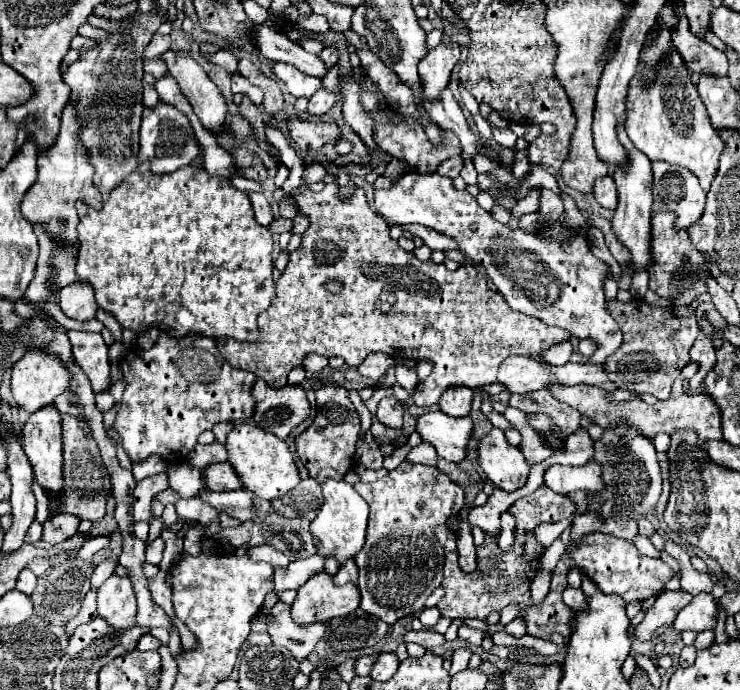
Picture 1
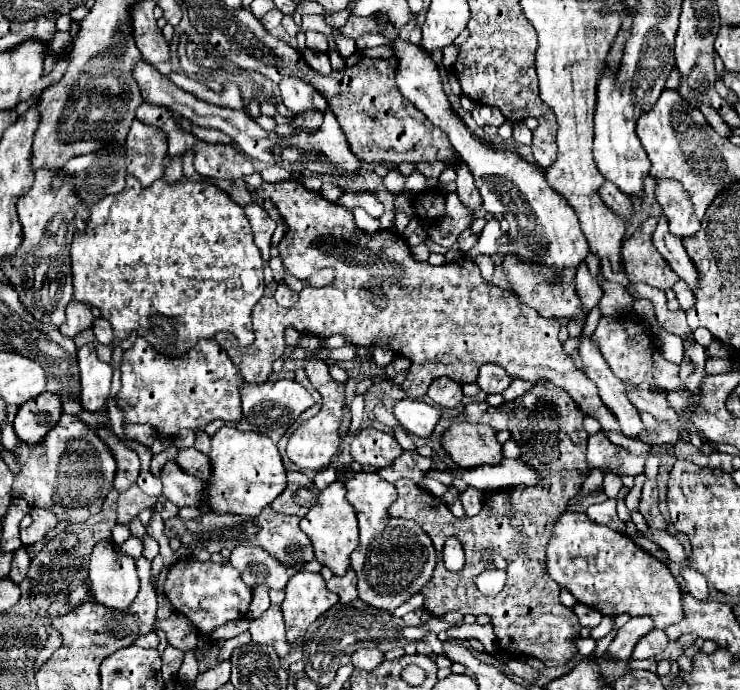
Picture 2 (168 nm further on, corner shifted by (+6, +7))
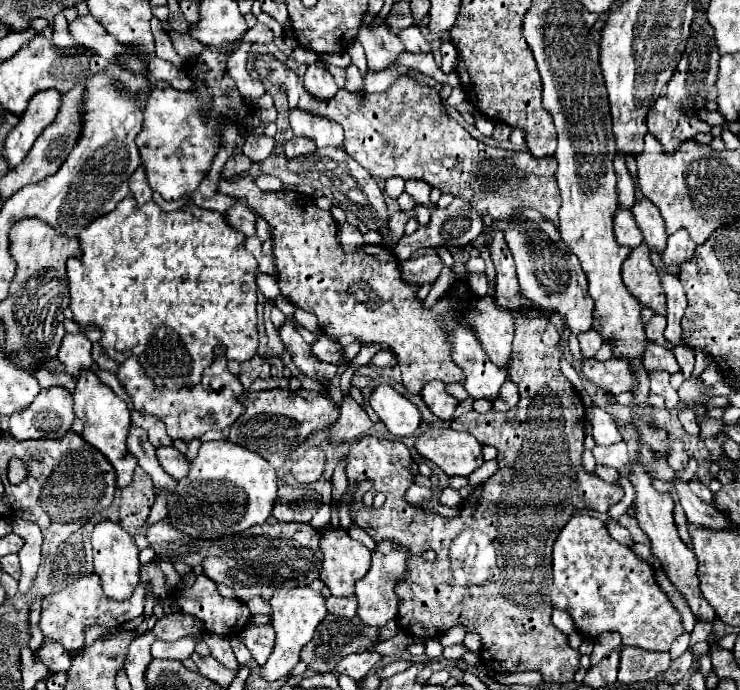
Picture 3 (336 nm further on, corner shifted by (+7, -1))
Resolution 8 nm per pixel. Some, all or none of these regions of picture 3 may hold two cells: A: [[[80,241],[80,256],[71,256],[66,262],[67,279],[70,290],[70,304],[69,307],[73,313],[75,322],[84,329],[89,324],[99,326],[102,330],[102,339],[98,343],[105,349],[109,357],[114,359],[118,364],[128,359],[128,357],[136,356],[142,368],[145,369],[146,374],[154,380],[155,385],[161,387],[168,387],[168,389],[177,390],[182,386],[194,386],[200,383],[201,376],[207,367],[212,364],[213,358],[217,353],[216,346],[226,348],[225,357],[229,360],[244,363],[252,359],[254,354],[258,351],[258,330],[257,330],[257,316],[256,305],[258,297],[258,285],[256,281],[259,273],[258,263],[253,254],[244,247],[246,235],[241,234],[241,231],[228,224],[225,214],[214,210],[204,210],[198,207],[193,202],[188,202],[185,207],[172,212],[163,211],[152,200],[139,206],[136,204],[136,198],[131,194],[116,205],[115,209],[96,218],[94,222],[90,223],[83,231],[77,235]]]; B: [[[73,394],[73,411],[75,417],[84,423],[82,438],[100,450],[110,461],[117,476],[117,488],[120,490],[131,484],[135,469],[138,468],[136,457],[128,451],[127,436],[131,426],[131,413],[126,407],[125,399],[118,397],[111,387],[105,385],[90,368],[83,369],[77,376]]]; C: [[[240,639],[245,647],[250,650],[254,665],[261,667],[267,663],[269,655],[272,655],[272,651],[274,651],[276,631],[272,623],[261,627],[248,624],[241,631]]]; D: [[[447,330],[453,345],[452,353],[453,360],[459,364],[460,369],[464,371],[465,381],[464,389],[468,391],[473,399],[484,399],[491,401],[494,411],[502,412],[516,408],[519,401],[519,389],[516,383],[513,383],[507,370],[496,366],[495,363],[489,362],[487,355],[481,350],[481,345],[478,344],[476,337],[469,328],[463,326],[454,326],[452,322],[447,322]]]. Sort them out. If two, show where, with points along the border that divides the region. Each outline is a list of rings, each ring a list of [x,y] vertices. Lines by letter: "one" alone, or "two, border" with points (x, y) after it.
A: one
B: one
C: one
D: two, border (508, 378), (499, 388), (498, 396), (491, 401)

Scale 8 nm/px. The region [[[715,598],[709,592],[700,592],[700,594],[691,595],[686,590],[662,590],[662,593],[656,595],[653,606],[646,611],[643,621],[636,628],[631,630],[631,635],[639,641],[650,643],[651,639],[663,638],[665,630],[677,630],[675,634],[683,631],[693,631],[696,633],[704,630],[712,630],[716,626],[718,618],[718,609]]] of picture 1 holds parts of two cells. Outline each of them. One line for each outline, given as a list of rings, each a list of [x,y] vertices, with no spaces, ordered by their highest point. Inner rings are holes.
[[[662,590],[656,595],[653,606],[646,611],[643,621],[631,630],[639,641],[650,643],[651,639],[663,638],[665,630],[671,630],[677,613],[694,598],[686,590]]]
[[[700,592],[677,613],[671,630],[677,630],[675,634],[683,631],[693,631],[696,633],[704,630],[712,630],[716,626],[718,609],[715,598],[709,592]]]

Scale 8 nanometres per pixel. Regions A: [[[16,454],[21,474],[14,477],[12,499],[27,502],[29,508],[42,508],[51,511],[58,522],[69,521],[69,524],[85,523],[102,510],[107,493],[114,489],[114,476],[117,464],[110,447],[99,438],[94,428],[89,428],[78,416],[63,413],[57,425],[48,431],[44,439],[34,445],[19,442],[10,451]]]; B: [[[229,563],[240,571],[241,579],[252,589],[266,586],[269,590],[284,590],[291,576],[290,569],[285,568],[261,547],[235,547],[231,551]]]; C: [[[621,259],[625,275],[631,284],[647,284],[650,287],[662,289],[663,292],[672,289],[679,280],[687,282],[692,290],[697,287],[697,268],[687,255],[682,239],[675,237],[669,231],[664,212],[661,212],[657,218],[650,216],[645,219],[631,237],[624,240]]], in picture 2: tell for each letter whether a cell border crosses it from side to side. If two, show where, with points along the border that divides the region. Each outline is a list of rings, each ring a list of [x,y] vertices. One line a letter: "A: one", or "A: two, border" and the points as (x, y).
A: one
B: one
C: two, border (657, 217), (656, 227), (651, 235), (651, 244), (680, 279)

